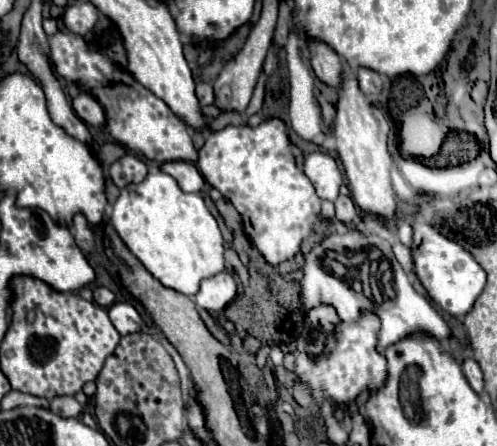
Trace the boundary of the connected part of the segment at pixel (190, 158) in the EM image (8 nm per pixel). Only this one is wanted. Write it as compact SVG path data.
M60 29L56 35L50 37L50 49L52 49L52 65L56 73L66 81L76 83L90 95L94 95L104 105L106 113L110 113L106 115L106 125L110 135L118 143L158 163L164 161L198 163L198 151L192 145L186 123L182 123L162 99L158 99L154 93L142 87L130 73L118 71L102 53L88 51L80 35L68 33L64 29Z

